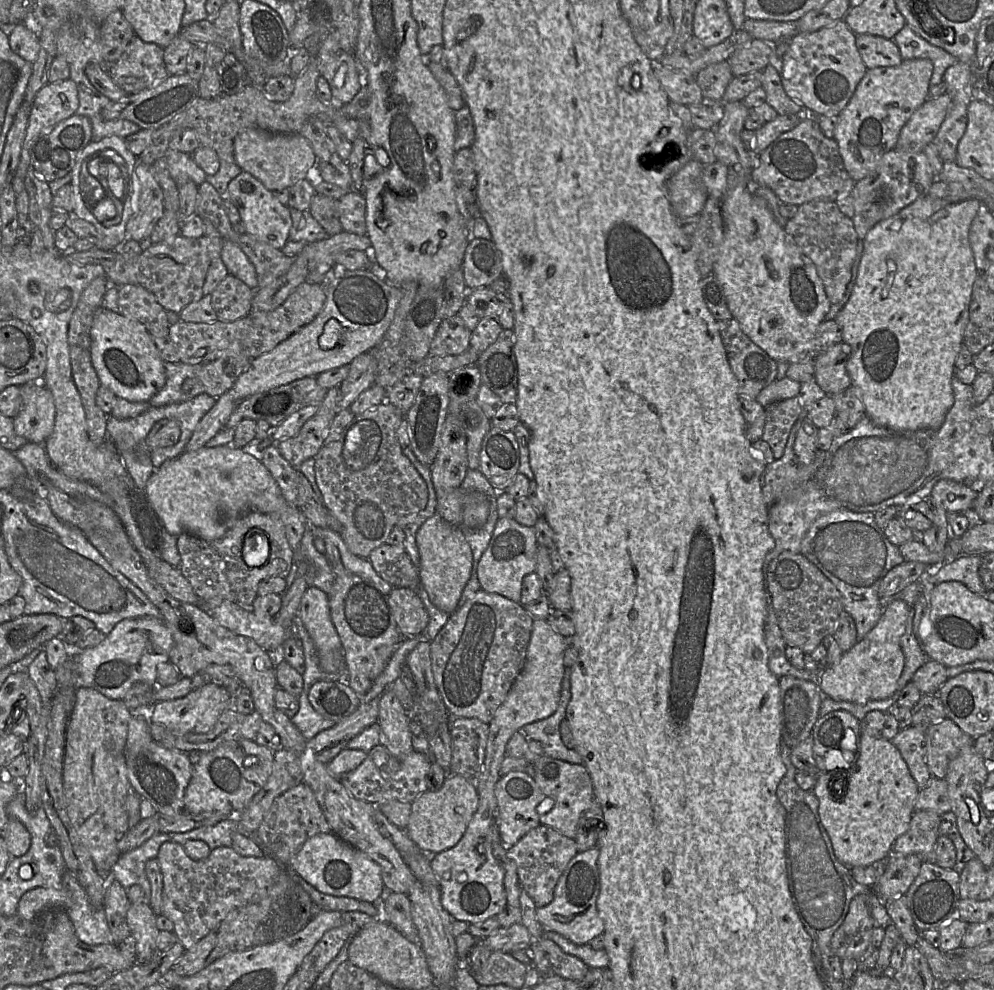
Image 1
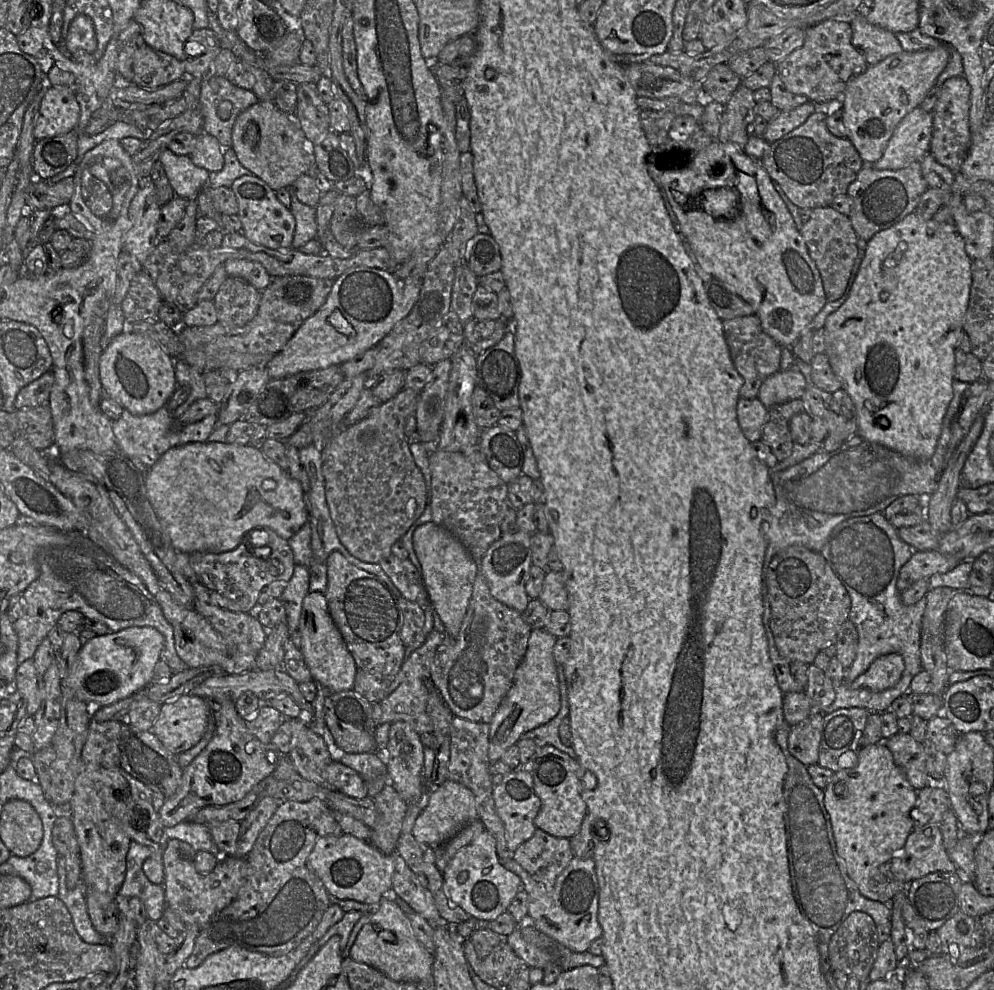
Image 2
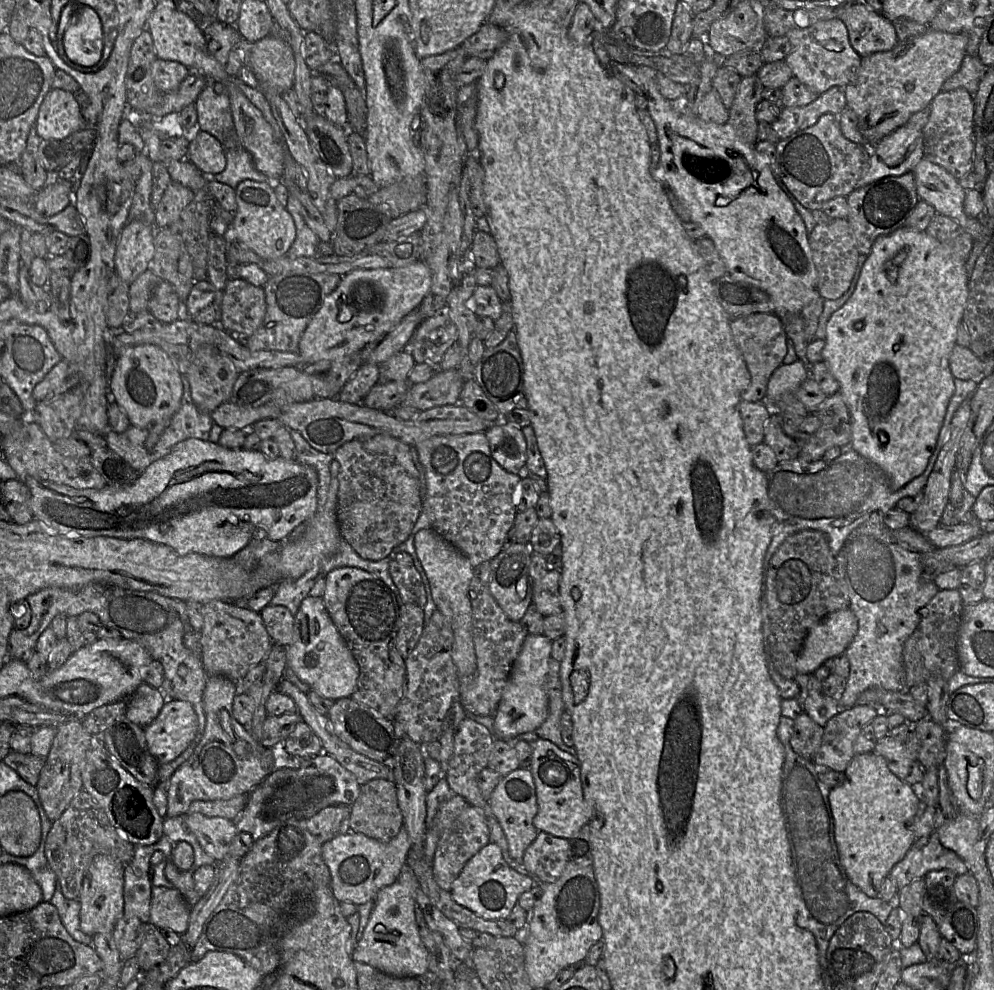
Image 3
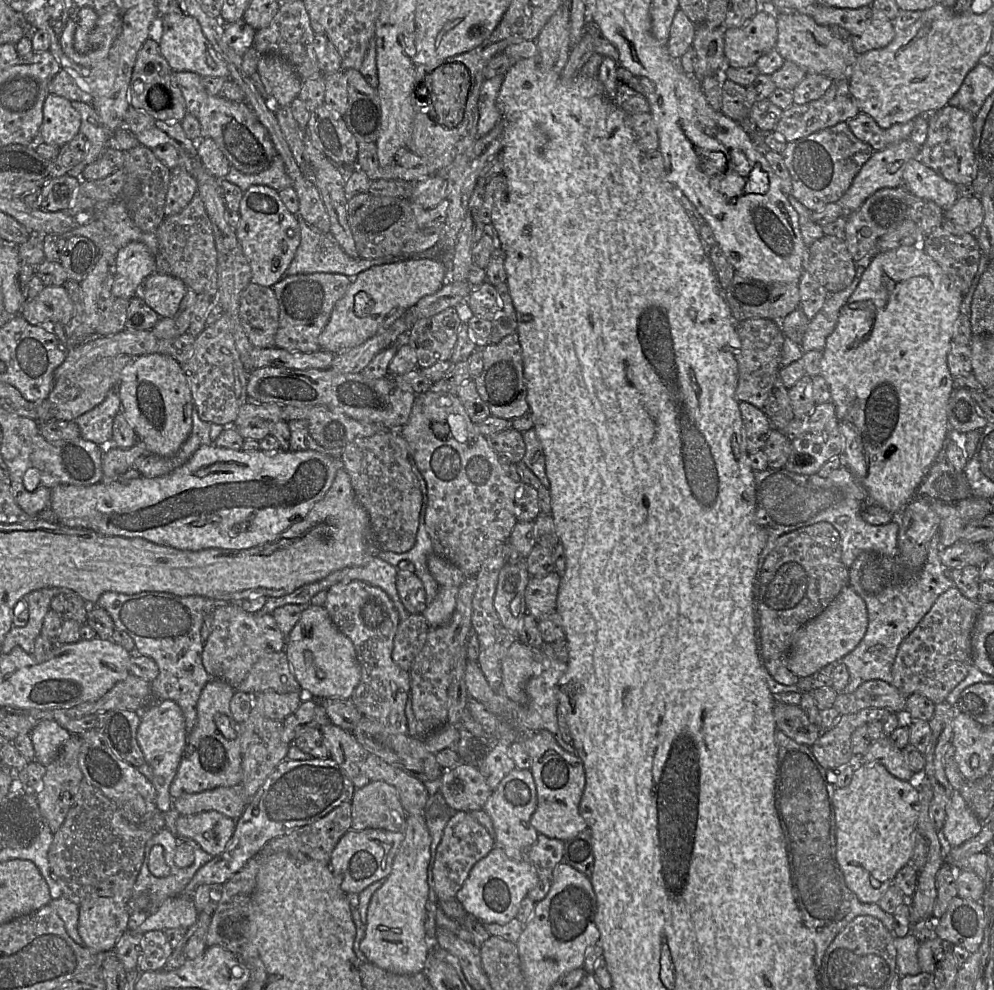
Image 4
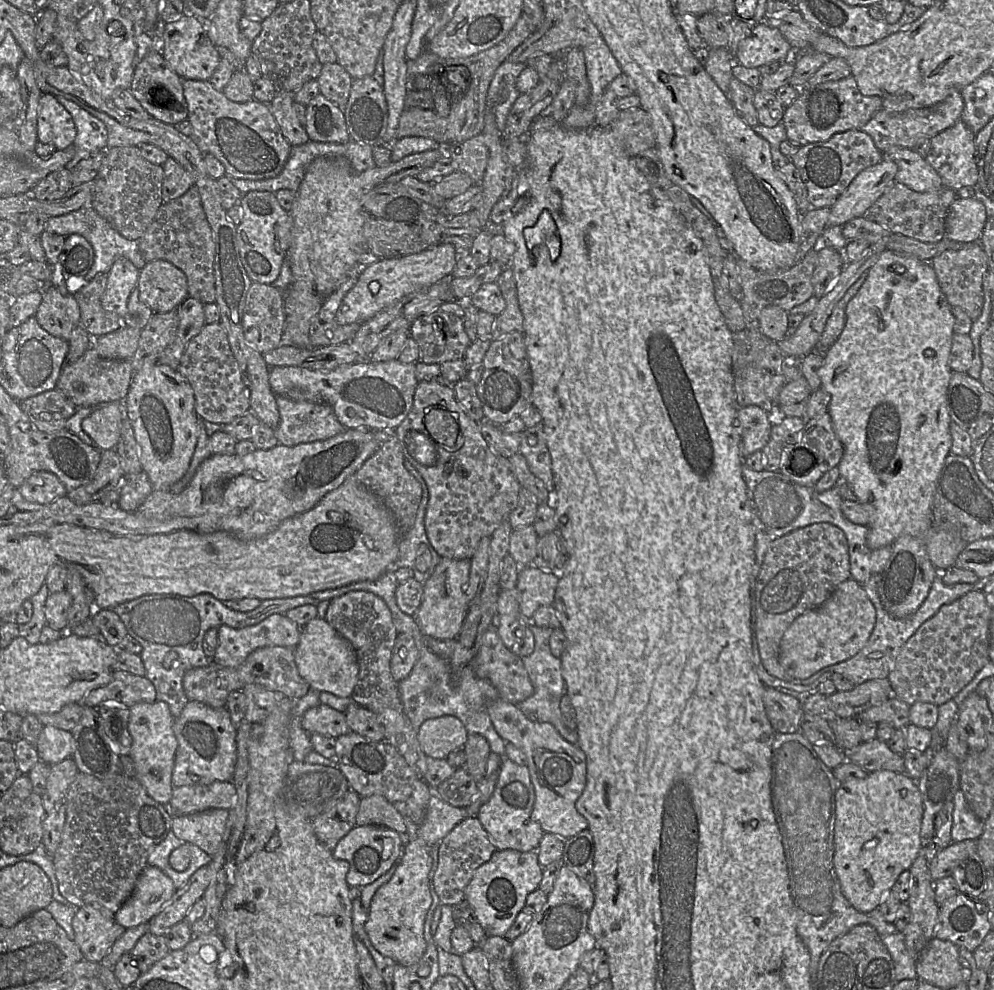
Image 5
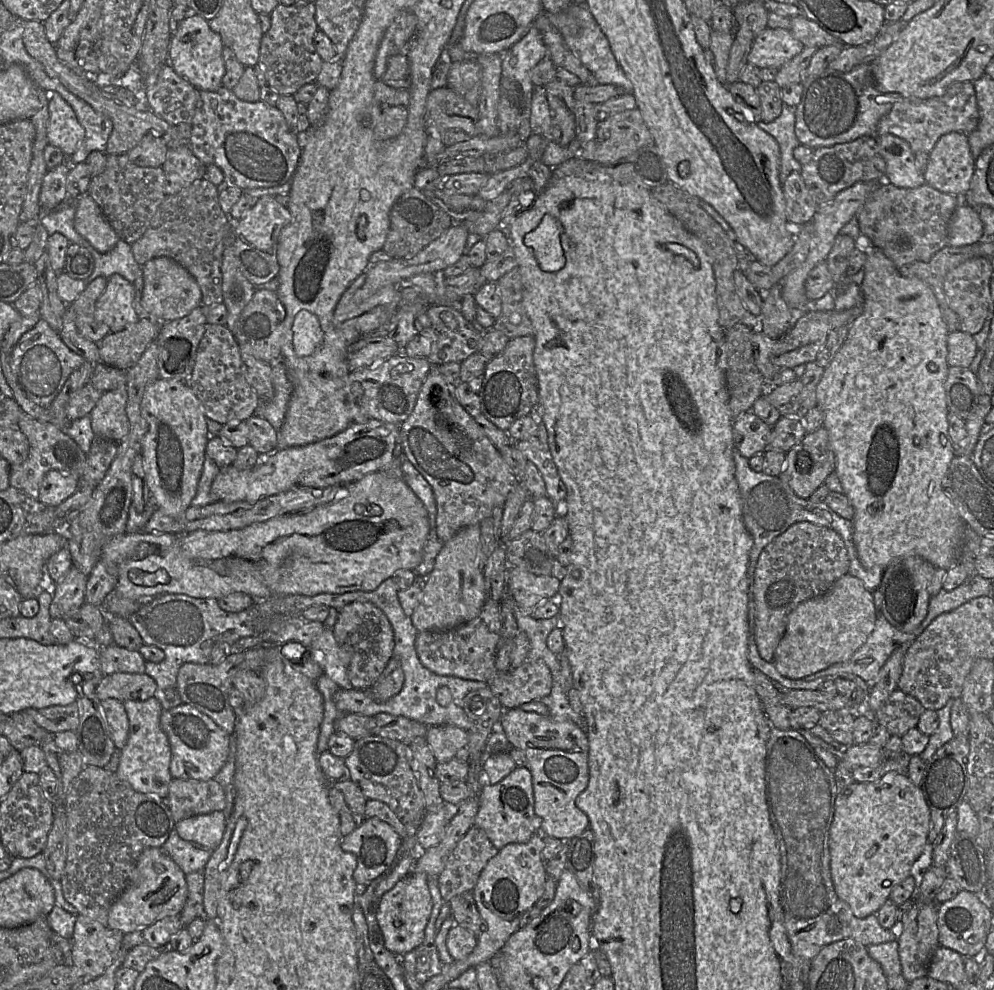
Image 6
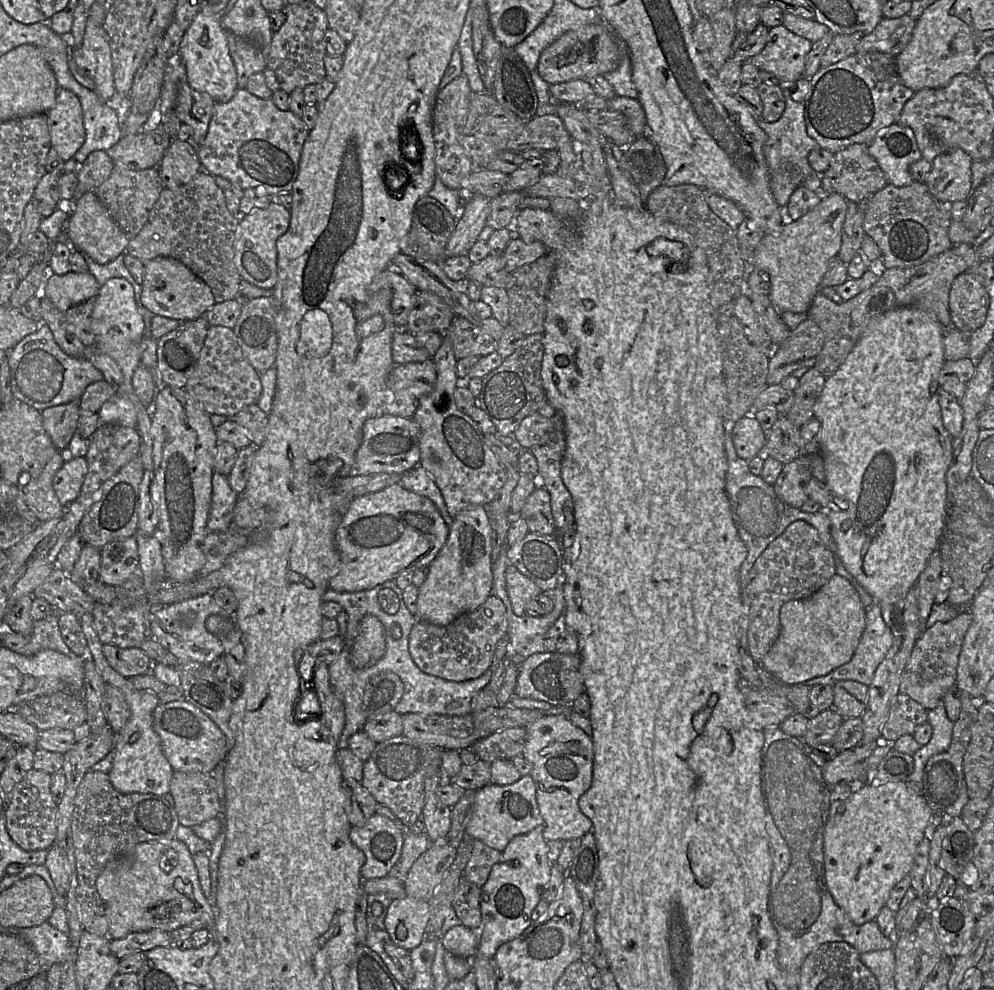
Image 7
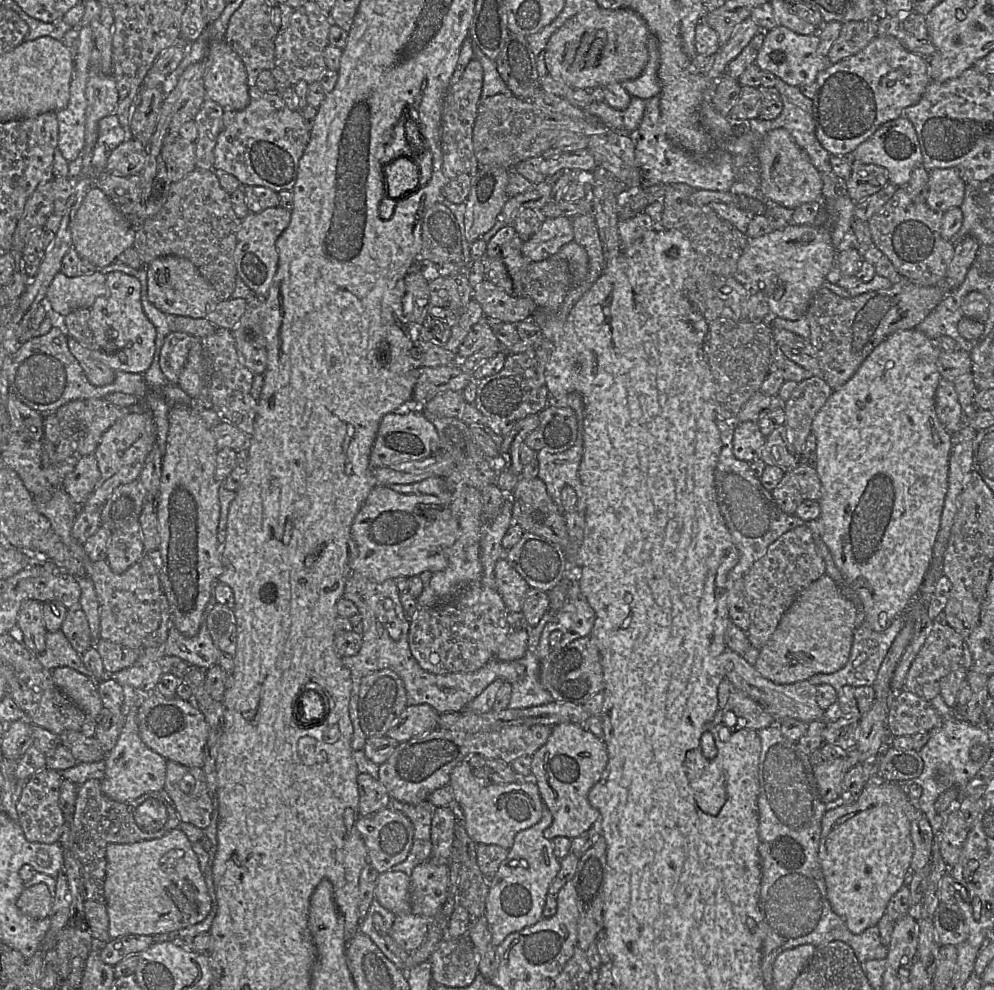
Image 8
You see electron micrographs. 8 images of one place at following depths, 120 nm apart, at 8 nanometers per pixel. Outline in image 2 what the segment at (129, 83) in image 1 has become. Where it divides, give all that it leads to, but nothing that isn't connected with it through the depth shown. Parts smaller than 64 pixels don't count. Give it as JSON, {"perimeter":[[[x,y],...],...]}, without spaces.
{"perimeter":[[[146,44],[135,52],[132,69],[132,84],[145,89],[155,89],[187,77],[182,61]]]}

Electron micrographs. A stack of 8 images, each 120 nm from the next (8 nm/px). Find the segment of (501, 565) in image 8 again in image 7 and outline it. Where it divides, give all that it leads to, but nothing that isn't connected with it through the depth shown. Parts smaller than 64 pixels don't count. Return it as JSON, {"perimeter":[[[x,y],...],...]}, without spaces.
{"perimeter":[[[509,564],[505,572],[506,588],[512,609],[518,616],[526,614],[526,605],[543,591],[514,565]]]}

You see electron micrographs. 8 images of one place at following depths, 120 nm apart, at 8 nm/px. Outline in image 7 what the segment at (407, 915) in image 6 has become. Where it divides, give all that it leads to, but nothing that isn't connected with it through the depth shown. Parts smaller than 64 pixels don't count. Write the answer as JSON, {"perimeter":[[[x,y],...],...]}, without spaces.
{"perimeter":[[[405,895],[391,901],[384,924],[391,941],[410,951],[426,937],[429,920],[429,902]]]}

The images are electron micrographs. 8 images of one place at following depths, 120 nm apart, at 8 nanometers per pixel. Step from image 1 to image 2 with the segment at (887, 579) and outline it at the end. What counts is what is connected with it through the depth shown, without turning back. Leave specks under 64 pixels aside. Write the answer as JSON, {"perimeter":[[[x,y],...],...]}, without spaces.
{"perimeter":[[[935,550],[914,551],[900,569],[897,589],[903,592],[919,579],[929,578],[936,573],[946,573],[962,562],[962,557],[954,554],[944,554]]]}

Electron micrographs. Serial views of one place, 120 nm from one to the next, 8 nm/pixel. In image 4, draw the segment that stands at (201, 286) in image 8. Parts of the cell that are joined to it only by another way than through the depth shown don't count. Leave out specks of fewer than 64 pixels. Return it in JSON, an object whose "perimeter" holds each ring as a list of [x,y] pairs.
{"perimeter":[[[155,271],[144,280],[138,295],[160,318],[168,318],[177,313],[187,289],[181,279]]]}

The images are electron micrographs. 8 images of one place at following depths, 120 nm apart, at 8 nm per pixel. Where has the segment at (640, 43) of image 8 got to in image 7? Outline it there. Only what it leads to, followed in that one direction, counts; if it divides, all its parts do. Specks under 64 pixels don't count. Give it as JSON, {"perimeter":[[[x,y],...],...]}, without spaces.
{"perimeter":[[[586,24],[564,33],[546,47],[538,60],[536,70],[549,84],[585,80],[613,71],[619,63],[617,36],[607,24]]]}

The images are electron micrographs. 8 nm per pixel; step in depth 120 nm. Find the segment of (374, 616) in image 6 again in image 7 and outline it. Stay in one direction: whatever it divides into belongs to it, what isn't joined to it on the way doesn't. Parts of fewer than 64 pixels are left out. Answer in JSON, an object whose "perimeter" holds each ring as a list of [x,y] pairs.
{"perimeter":[[[365,615],[350,647],[350,661],[357,669],[373,666],[386,651],[385,628],[373,615]]]}

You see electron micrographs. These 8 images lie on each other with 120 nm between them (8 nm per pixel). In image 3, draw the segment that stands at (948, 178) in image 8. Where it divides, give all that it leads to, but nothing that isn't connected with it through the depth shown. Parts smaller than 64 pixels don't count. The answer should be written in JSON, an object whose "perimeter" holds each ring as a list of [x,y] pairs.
{"perimeter":[[[964,88],[940,91],[930,104],[930,114],[922,129],[924,158],[943,167],[957,180],[974,169],[974,103]]]}

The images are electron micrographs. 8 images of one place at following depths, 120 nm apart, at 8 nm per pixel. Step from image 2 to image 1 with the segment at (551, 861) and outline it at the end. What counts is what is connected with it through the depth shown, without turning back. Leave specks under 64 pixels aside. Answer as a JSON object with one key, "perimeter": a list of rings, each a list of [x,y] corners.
{"perimeter":[[[538,825],[526,833],[514,846],[507,849],[507,857],[513,860],[521,888],[534,901],[537,908],[549,904],[554,897],[557,881],[570,860],[578,853],[576,842],[551,827]]]}

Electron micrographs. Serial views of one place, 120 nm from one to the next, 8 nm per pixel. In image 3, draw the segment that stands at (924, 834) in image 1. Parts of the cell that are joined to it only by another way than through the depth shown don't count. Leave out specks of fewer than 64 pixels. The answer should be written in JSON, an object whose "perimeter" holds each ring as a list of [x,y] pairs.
{"perimeter":[[[936,831],[925,846],[911,846],[904,858],[893,866],[889,875],[900,891],[914,879],[924,878],[932,870],[950,870],[956,875],[969,873],[965,862],[940,843]]]}

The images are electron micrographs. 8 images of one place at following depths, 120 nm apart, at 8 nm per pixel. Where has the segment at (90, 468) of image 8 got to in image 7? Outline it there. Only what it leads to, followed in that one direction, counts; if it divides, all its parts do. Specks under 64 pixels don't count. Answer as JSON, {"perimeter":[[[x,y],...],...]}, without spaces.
{"perimeter":[[[85,457],[67,458],[62,468],[53,478],[53,489],[63,507],[74,502],[79,494],[88,472]]]}

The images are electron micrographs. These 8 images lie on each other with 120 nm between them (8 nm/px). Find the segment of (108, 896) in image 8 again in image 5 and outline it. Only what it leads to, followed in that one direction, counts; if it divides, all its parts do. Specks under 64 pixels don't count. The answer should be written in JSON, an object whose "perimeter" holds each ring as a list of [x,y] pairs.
{"perimeter":[[[147,865],[133,894],[115,914],[115,921],[126,929],[149,923],[176,891],[171,878],[158,867]]]}

